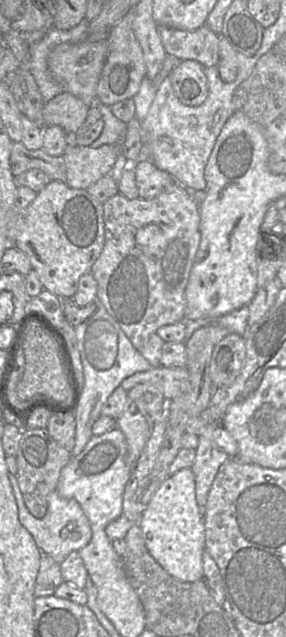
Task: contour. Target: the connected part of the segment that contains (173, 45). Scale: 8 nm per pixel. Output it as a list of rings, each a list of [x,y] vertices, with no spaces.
[[[207,25],[191,31],[158,26],[158,32],[167,54],[196,60],[204,67],[218,65],[220,36]]]

